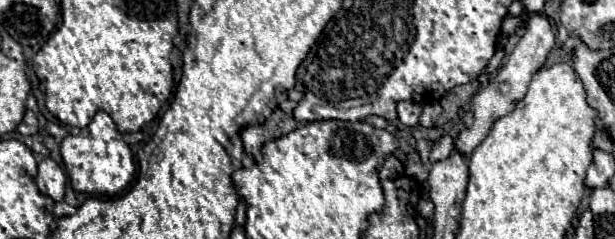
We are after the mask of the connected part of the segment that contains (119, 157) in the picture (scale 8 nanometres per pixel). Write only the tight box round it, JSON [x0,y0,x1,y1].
[61,112,136,197]

